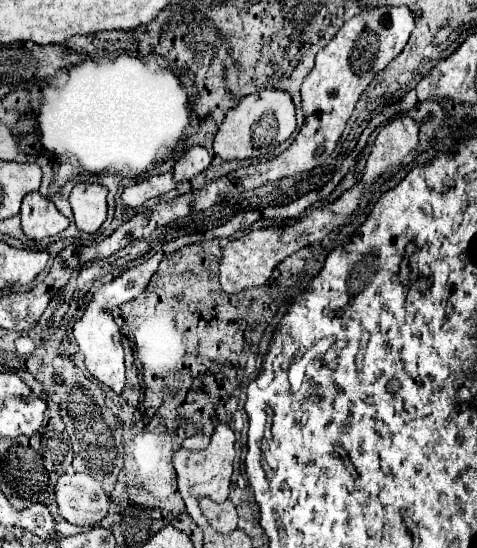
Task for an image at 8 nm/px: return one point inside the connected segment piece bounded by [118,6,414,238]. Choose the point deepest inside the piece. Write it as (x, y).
(366, 43)

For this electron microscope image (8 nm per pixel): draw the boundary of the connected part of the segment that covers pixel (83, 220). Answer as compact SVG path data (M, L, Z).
M76 184L70 194L70 204L78 230L96 232L106 220L106 188L102 184Z

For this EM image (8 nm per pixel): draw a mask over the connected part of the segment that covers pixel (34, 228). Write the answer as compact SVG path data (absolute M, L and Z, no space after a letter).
M32 192L24 198L22 210L22 230L32 240L42 240L46 236L56 236L68 228L68 218L64 218L54 202L40 192Z

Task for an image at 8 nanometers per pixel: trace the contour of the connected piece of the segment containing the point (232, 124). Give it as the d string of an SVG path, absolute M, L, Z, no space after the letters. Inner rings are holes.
M262 90L248 94L226 112L224 122L220 124L214 136L214 152L222 160L248 160L262 158L272 152L278 144L288 140L296 128L296 106L288 92L284 90Z

